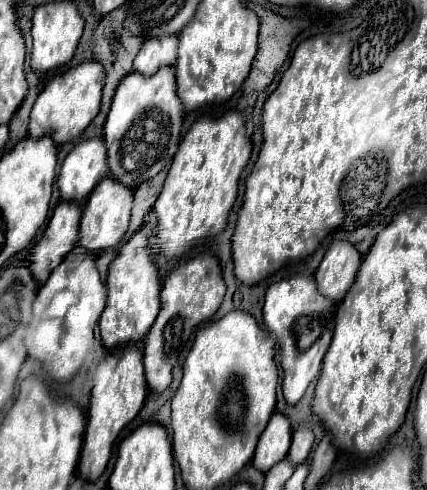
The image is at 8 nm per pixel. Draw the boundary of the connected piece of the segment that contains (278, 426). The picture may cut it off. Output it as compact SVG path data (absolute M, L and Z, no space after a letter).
M274 413L272 419L268 421L268 427L264 429L264 433L260 435L252 465L266 473L268 469L272 469L278 461L282 461L290 449L290 441L292 441L292 427L290 421L280 415Z

